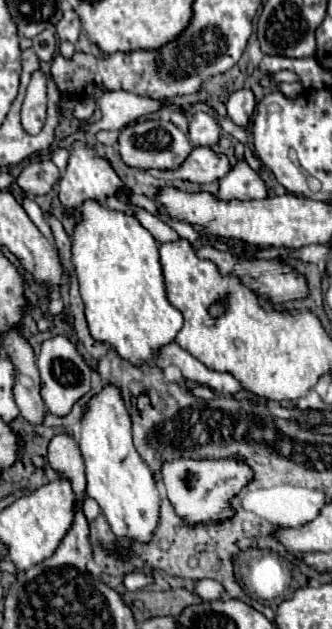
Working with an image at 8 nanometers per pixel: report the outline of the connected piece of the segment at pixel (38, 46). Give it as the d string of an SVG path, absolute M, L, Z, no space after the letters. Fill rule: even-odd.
M44 30L42 34L38 34L34 38L32 50L38 54L38 58L42 62L52 62L54 54L56 54L56 38L54 38L54 34L50 30Z

